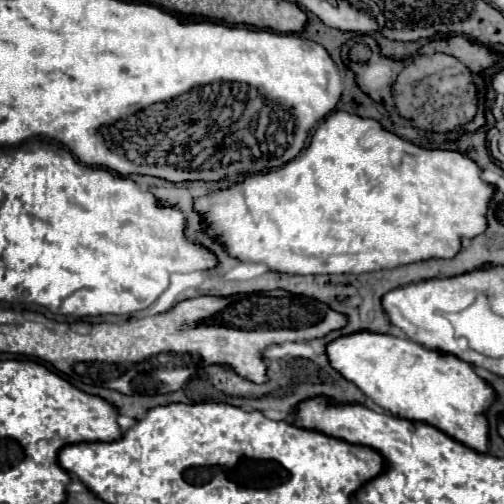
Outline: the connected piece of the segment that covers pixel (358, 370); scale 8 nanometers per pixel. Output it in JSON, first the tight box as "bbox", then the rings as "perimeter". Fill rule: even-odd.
{"bbox":[325,331,495,451],"perimeter":[[[373,331],[341,335],[327,343],[325,351],[331,367],[343,379],[357,385],[391,415],[429,423],[475,451],[487,451],[489,425],[483,411],[493,401],[495,391],[473,371],[471,363],[455,355],[439,355],[439,351],[431,351],[411,339]]]}

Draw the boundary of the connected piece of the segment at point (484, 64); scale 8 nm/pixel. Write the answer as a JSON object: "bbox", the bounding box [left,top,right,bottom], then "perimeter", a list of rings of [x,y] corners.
{"bbox":[425,35,501,75],"perimeter":[[[451,35],[447,39],[433,39],[425,47],[431,47],[431,51],[443,51],[443,53],[455,55],[475,75],[479,75],[481,71],[493,67],[501,59],[499,53],[493,53],[487,47],[473,43],[467,37],[463,37],[463,35]]]}

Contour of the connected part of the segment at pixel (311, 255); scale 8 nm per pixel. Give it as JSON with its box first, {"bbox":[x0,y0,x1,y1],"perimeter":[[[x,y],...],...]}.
{"bbox":[193,111,495,275],"perimeter":[[[331,111],[313,131],[309,145],[287,165],[279,167],[277,171],[269,173],[255,173],[247,175],[241,183],[233,183],[227,189],[215,189],[207,195],[193,199],[193,209],[201,215],[205,223],[205,235],[213,239],[217,245],[221,245],[229,257],[239,259],[243,263],[263,263],[273,273],[285,273],[285,275],[321,275],[321,273],[369,273],[369,271],[381,271],[391,269],[423,259],[451,259],[455,251],[459,251],[461,237],[475,237],[481,235],[487,227],[485,221],[485,209],[491,201],[491,193],[495,187],[485,183],[479,175],[479,167],[465,155],[457,151],[429,151],[421,149],[409,141],[399,139],[397,135],[385,131],[375,119],[363,119],[359,115],[351,115],[345,111]]]}

